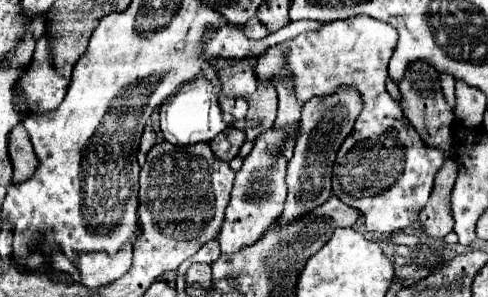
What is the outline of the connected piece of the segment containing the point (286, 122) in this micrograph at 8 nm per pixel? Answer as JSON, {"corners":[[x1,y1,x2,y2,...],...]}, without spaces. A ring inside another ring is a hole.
{"corners":[[292,81,276,83,276,91,278,91,278,119,276,119,276,127,284,129,288,135,294,135,296,121,300,119,300,105,298,105,296,97,292,95,290,87,292,87]]}

